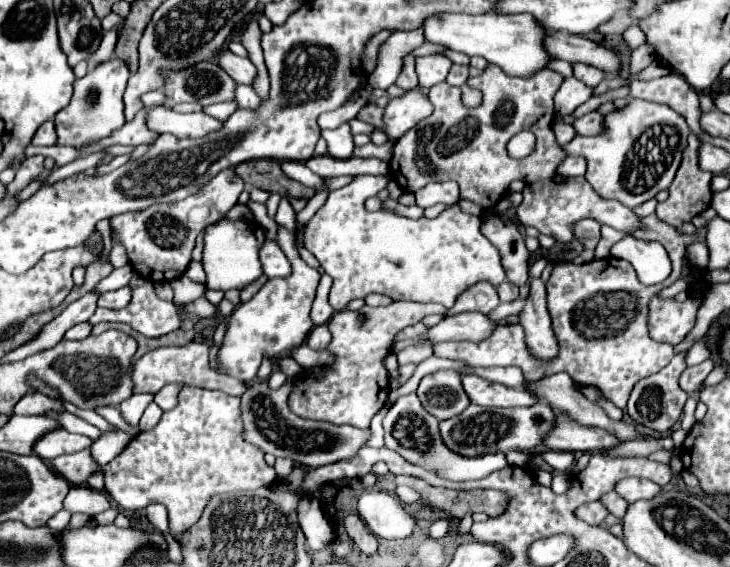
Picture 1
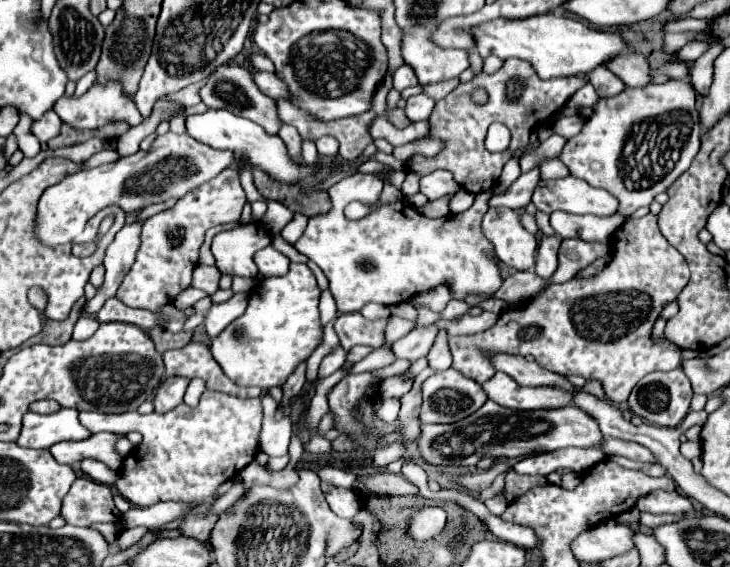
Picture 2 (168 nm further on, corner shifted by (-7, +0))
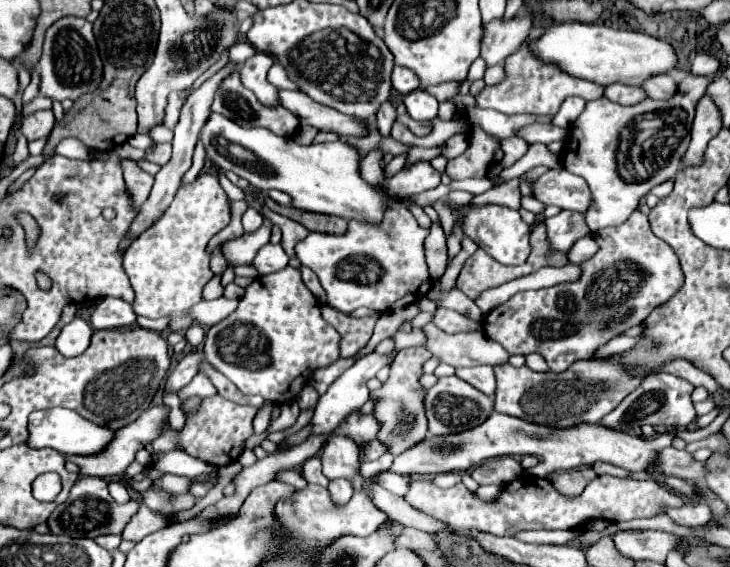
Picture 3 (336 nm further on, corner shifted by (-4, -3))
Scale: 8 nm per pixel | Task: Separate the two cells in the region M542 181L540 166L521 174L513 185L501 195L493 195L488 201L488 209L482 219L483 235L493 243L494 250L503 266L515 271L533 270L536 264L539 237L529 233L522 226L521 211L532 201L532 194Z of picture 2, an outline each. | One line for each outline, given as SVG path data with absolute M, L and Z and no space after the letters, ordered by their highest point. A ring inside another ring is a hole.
M535 166L521 174L504 193L493 195L488 201L488 207L506 207L521 212L532 201L532 194L541 181L540 166Z
M488 207L483 215L483 235L493 243L503 266L515 271L533 270L539 237L522 226L521 212L506 207Z

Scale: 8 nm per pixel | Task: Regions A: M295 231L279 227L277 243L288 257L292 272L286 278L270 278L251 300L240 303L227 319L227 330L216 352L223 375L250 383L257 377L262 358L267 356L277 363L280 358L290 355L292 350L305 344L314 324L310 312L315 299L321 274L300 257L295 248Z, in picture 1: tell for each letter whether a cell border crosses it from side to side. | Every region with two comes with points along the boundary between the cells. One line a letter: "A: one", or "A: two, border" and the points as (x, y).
A: one

